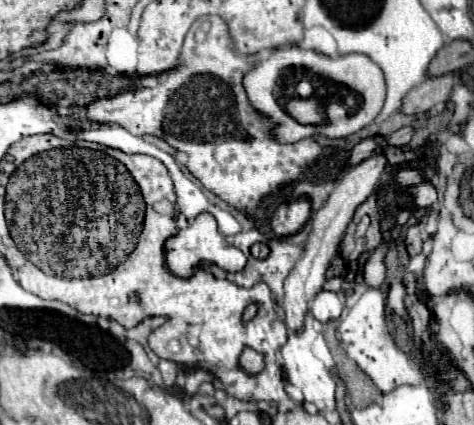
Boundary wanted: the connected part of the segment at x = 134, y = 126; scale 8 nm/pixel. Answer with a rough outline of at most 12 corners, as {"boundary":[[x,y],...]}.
{"boundary":[[221,16],[199,18],[155,88],[79,108],[165,138],[213,194],[263,196],[323,148],[281,144],[243,88]]}

